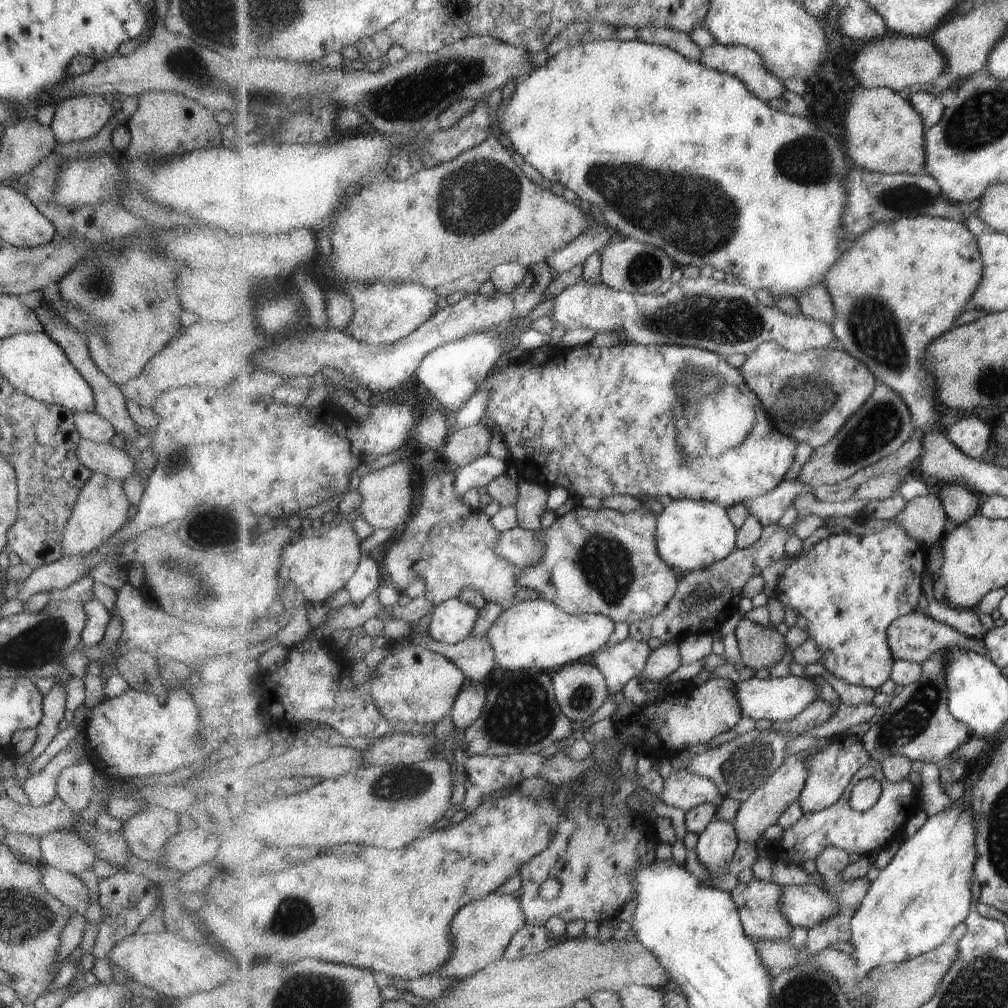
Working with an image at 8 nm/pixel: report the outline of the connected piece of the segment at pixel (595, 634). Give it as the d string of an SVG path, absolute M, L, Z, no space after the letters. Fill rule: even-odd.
M543 597L521 601L503 611L487 636L493 645L497 665L505 670L550 672L583 660L604 648L613 634L615 621L601 613L573 615Z

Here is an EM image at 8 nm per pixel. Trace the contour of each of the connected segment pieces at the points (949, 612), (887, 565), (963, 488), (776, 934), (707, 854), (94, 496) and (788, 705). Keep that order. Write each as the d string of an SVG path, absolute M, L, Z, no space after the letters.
M929 569L929 572L925 572L925 596L929 600L926 613L967 636L983 638L986 633L979 612L976 609L957 608L946 602L935 600L932 585L932 571Z
M899 520L889 521L887 527L882 531L873 535L860 536L843 532L836 535L831 535L829 538L823 539L817 543L815 548L806 555L799 555L798 559L794 559L793 564L787 568L785 574L781 577L781 582L775 590L774 598L779 600L785 607L794 608L800 615L805 617L809 622L807 628L810 637L815 639L815 642L823 651L826 669L834 674L837 678L845 680L848 684L855 684L855 686L862 686L864 688L881 688L887 680L891 679L893 672L893 665L895 664L892 648L889 646L888 630L895 622L896 618L903 615L913 613L913 608L917 606L917 600L921 596L921 574L925 572L925 560L927 560L927 548L923 548L921 543L915 538L910 537L904 531Z
M961 483L944 484L937 493L944 502L948 518L958 523L957 526L973 518L979 510L979 496L967 485Z
M755 878L749 884L738 883L731 891L732 899L735 901L740 912L740 919L744 926L744 931L753 939L763 939L766 941L788 941L791 940L791 926L787 916L781 912L780 896L783 895L783 888L775 883L760 881Z
M713 820L707 827L707 830L700 834L696 852L701 862L703 862L705 870L710 878L721 878L727 876L730 872L730 866L733 862L738 847L739 838L736 831L736 825L733 822Z
M91 473L80 488L71 514L66 520L60 536L62 556L90 555L101 544L127 522L129 505L121 489L121 481L109 478L101 473Z
M787 675L786 677L767 677L759 679L751 677L739 681L736 686L738 698L744 716L755 720L766 718L773 723L788 721L797 718L810 704L819 699L819 690L811 684L811 678Z

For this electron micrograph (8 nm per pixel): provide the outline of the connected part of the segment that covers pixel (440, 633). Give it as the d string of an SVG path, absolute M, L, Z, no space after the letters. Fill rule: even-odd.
M453 597L432 610L429 634L440 643L455 644L472 634L480 610L459 597Z

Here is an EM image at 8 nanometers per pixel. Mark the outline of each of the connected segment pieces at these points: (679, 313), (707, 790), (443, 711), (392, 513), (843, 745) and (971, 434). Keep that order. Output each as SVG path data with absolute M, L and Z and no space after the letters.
M698 276L696 279L682 277L678 283L673 283L669 292L659 295L634 295L625 291L616 291L609 285L601 283L594 285L591 281L582 279L572 287L567 287L553 298L553 313L557 325L564 326L566 330L577 328L590 328L598 332L611 332L617 330L623 334L623 343L640 345L679 345L682 347L699 347L706 351L713 351L722 357L729 358L731 354L751 355L763 343L775 341L791 352L801 354L809 350L827 348L833 340L832 325L815 320L803 312L789 315L779 308L761 304L757 300L755 291L741 282L725 282L717 278Z
M685 768L665 775L663 790L659 794L663 803L682 808L683 811L711 803L719 806L724 796L718 786L707 777L702 777Z
M411 636L393 641L389 646L393 652L377 665L378 677L372 682L373 700L389 724L437 724L452 714L457 697L463 690L466 674L444 654L411 642L403 646L405 640L410 642Z
M411 456L405 460L397 461L382 469L371 471L360 477L357 490L362 496L362 505L359 508L360 517L368 522L373 528L390 528L400 531L406 526L414 514L413 486L411 486Z
M849 735L831 739L826 747L814 755L810 755L808 757L810 775L798 800L804 812L819 812L839 802L839 799L854 784L854 776L861 768L869 764L871 758L872 756L864 747L862 739Z
M960 414L958 421L947 428L947 434L967 456L981 460L991 453L993 426L973 415Z

